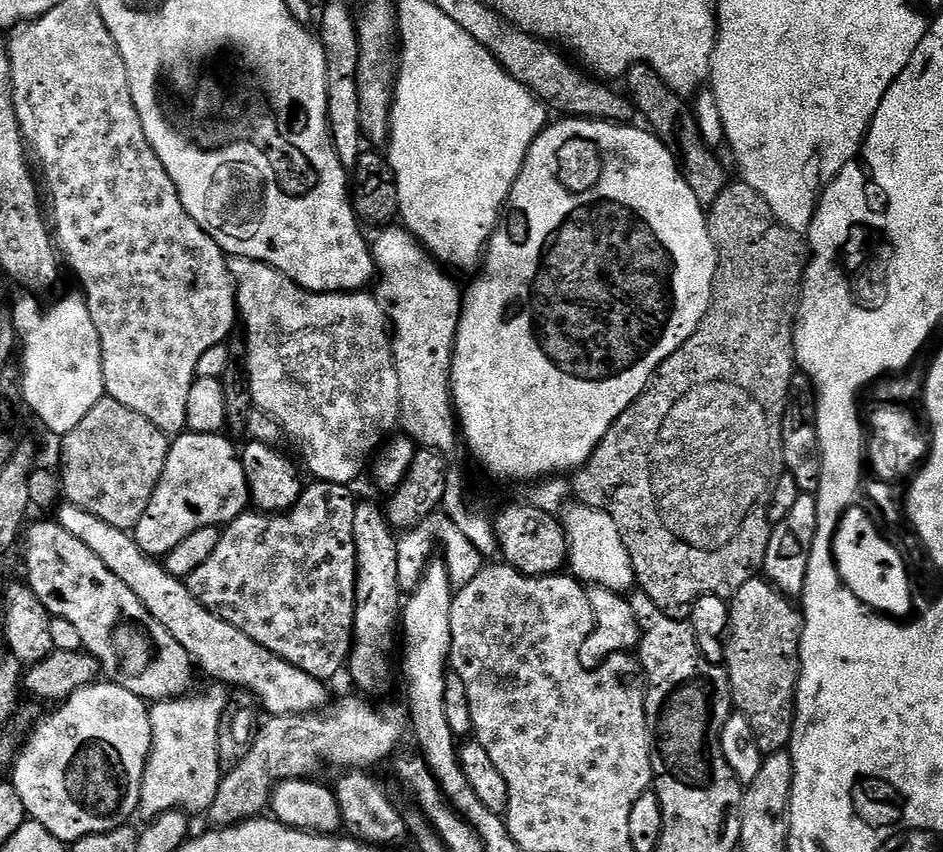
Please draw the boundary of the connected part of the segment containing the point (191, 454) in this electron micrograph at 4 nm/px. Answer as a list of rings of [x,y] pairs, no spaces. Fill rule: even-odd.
[[[185,431],[171,441],[161,480],[132,536],[146,555],[163,558],[194,530],[227,526],[243,517],[250,504],[248,479],[241,453],[226,437]]]

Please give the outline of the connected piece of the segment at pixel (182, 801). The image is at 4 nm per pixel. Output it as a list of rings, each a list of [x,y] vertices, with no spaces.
[[[212,682],[205,692],[193,691],[191,694],[178,696],[176,699],[162,700],[153,703],[150,708],[150,726],[153,727],[153,744],[145,762],[144,775],[140,778],[139,815],[151,822],[167,812],[207,813],[214,802],[214,794],[218,794],[218,786],[222,779],[218,762],[218,730],[222,722],[224,707],[229,704],[229,697],[224,697],[225,685]]]

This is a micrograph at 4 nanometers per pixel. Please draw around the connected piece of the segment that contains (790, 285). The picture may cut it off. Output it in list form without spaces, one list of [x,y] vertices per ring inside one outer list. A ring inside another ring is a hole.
[[[729,182],[722,190],[722,194],[718,194],[718,202],[711,204],[707,217],[708,233],[716,244],[718,259],[712,277],[712,301],[698,330],[694,330],[688,341],[678,350],[674,350],[674,354],[670,354],[670,358],[666,358],[666,362],[658,366],[643,394],[634,401],[631,408],[627,408],[619,416],[614,426],[610,426],[610,430],[604,435],[594,454],[570,480],[575,499],[579,503],[587,504],[592,509],[600,509],[614,519],[622,536],[623,545],[630,554],[631,565],[634,566],[635,583],[660,612],[676,620],[684,620],[693,604],[704,595],[730,600],[763,567],[766,546],[769,545],[774,526],[764,507],[758,506],[754,509],[752,507],[769,492],[778,472],[776,462],[778,447],[781,445],[781,425],[786,419],[784,411],[788,408],[788,391],[792,388],[792,368],[794,372],[797,367],[792,334],[796,326],[806,263],[806,244],[801,233],[792,232],[786,225],[780,223],[768,203],[749,184]]]

